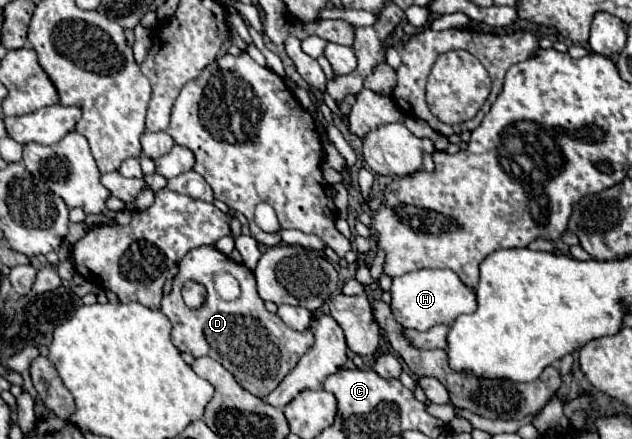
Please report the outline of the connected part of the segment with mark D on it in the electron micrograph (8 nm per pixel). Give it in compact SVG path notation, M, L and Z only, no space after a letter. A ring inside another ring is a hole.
M213 245L197 247L179 261L179 271L173 277L173 291L171 295L163 297L161 311L173 323L171 339L181 353L191 353L193 357L211 357L219 361L239 381L243 389L261 399L267 397L283 381L283 377L297 365L301 355L307 353L313 345L311 329L299 333L287 327L275 313L269 313L257 293L253 271L243 263L231 261ZM217 269L227 269L237 277L241 285L239 299L223 301L217 295L213 285L213 271ZM185 281L197 281L205 285L207 297L199 309L189 309L185 305L181 297L181 287Z

